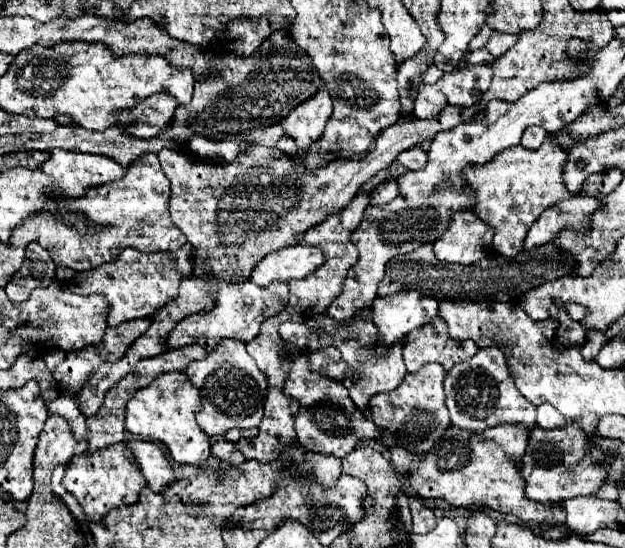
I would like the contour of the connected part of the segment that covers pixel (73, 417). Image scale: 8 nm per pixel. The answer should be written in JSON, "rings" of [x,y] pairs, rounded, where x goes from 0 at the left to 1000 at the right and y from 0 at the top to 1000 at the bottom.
{"rings":[[[96,719],[90,730],[77,734],[77,748],[80,755],[99,755],[99,763],[118,777],[122,792],[128,792],[128,799],[138,799],[138,763],[128,755],[122,726],[115,726],[115,719]]]}

